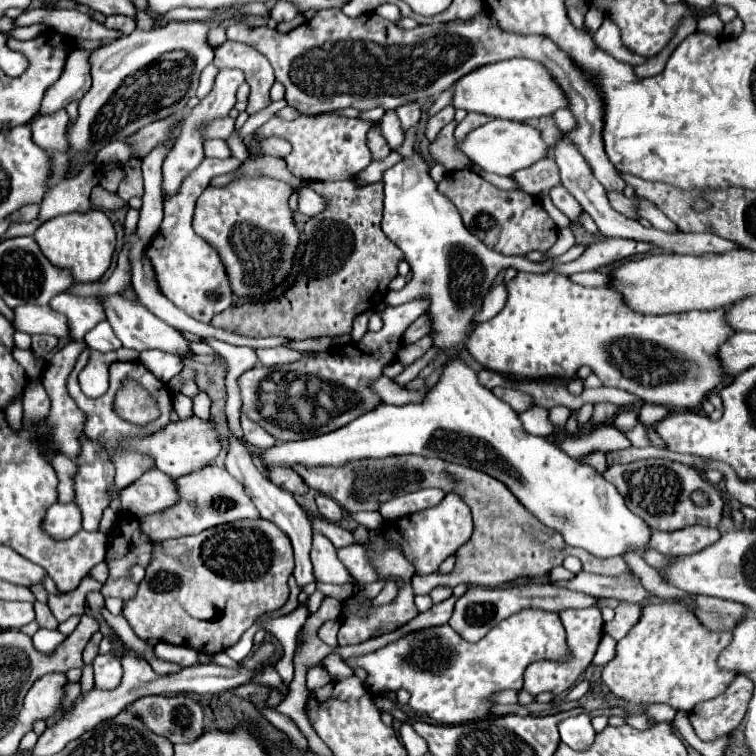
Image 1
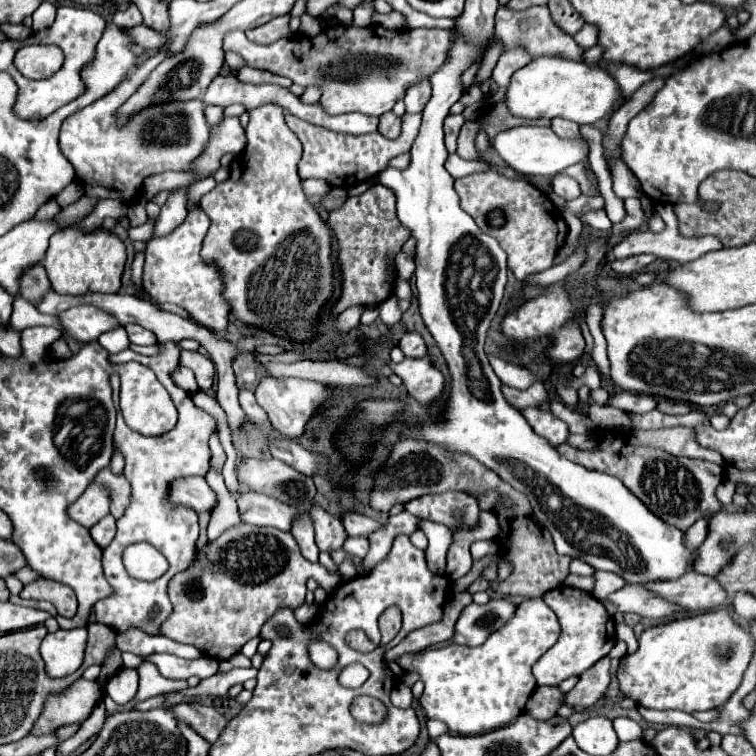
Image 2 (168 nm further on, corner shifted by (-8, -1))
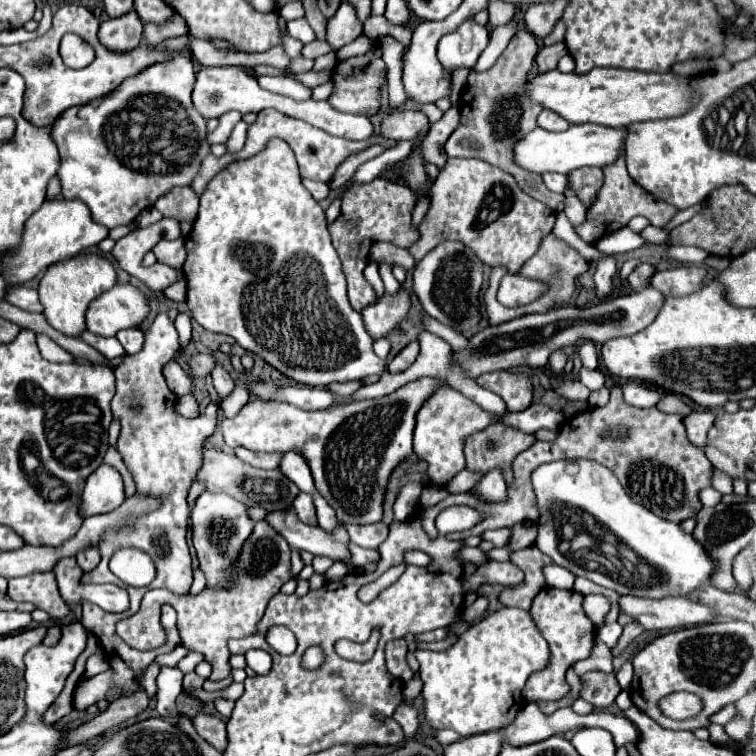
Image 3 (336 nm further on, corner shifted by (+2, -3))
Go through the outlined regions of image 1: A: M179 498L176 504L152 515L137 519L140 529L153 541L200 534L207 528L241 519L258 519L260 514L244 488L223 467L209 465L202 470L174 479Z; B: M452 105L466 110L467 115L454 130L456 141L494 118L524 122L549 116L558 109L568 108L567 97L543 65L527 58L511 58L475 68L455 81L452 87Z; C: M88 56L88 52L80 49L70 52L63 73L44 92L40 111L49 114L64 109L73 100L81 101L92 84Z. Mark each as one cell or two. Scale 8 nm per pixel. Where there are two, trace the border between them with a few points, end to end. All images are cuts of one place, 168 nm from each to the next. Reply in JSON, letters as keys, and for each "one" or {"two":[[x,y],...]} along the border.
{"A":"one","B":{"two":[[468,113],[483,113],[491,119]]},"C":"one"}

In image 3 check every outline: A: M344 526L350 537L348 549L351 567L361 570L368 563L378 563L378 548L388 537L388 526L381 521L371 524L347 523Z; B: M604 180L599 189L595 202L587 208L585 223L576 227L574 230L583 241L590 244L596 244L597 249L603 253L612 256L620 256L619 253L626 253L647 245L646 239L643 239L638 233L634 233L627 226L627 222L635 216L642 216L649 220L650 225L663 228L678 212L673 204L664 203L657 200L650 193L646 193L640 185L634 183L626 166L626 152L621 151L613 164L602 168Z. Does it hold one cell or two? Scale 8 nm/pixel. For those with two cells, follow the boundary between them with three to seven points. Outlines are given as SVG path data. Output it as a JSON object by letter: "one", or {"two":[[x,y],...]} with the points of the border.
{"A":{"two":[[350,542],[364,546],[377,549]]},"B":{"two":[[626,226],[602,236],[595,243]]}}

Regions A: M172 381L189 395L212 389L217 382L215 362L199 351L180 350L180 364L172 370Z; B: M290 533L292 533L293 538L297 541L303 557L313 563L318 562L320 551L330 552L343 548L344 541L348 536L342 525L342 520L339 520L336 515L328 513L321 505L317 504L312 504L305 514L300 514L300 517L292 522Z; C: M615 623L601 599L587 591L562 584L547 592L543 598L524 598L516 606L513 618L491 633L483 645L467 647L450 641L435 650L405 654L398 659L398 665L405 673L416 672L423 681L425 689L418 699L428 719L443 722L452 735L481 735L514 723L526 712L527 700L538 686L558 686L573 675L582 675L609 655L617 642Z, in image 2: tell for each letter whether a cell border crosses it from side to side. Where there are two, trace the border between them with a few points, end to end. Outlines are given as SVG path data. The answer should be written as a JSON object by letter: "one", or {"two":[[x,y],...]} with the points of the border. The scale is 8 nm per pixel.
{"A":{"two":[[180,364],[185,365],[190,370],[200,389]]},"B":{"two":[[307,511],[313,527],[315,544],[320,550]]},"C":{"two":[[543,598],[554,613],[560,632],[558,639],[532,665],[531,672],[537,686]]}}

